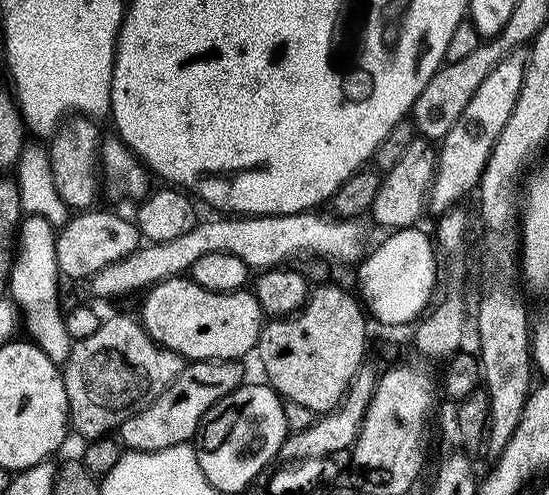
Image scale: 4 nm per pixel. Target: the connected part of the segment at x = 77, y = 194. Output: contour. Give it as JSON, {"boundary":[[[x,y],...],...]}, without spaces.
{"boundary":[[[72,115],[61,121],[47,144],[52,177],[56,193],[70,210],[89,210],[94,207],[97,192],[102,191],[103,180],[99,175],[99,149],[102,137],[88,116]]]}

